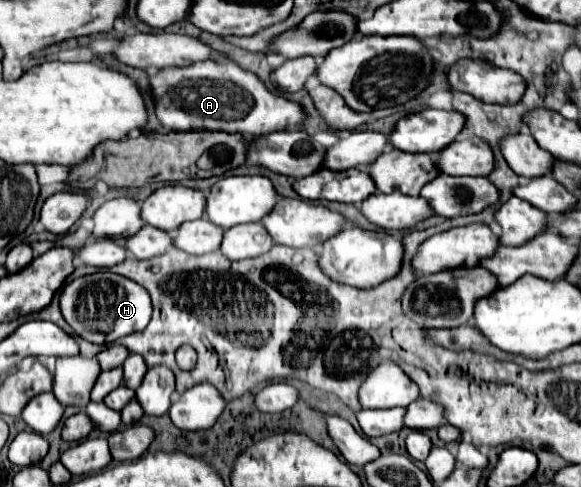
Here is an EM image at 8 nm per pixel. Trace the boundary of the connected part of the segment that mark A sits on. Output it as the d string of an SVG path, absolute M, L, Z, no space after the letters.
M206 59L186 67L166 67L148 77L154 113L166 131L228 131L252 141L272 131L300 127L304 115L298 103L270 93L250 71L228 59Z

